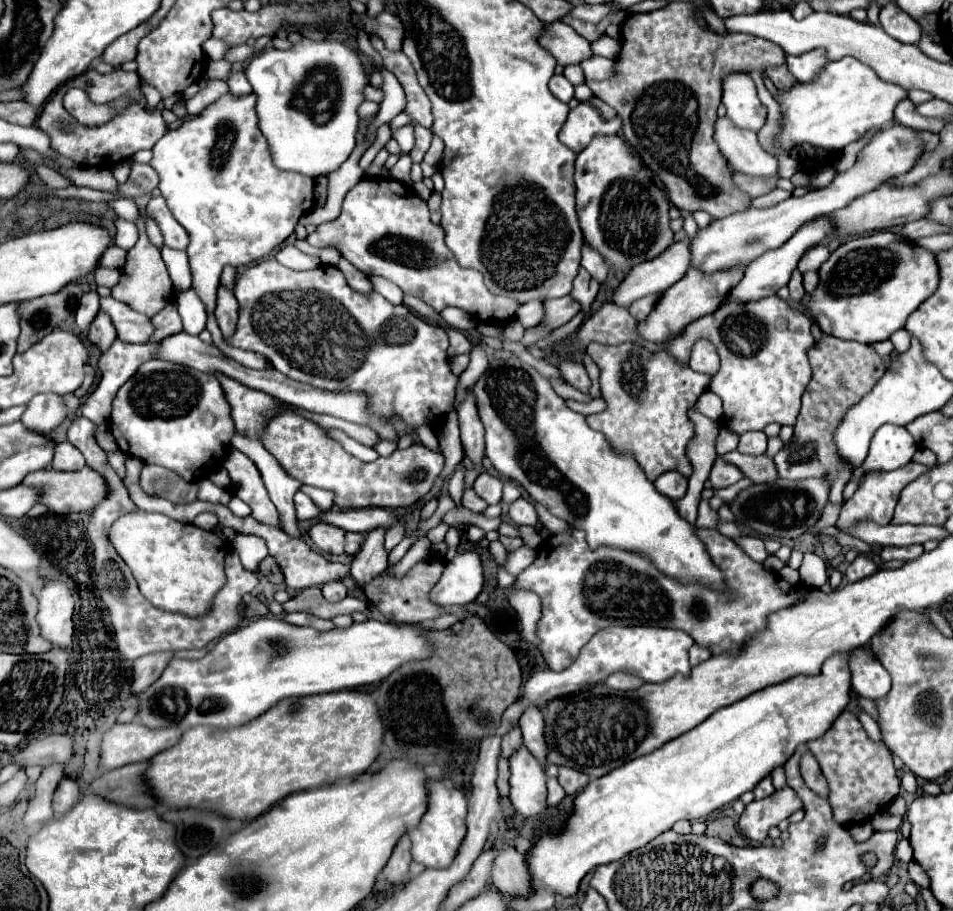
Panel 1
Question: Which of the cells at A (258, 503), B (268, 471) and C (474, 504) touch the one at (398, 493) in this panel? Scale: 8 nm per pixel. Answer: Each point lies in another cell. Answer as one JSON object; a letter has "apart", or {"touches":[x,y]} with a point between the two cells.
{"A":"apart","B":{"touches":[280,464]},"C":"apart"}

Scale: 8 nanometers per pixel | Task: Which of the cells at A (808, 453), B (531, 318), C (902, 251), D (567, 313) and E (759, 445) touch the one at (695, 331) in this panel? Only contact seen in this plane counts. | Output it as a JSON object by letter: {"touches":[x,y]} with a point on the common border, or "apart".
{"A":{"touches":[807,385]},"B":"apart","C":{"touches":[809,316]},"D":"apart","E":{"touches":[749,431]}}

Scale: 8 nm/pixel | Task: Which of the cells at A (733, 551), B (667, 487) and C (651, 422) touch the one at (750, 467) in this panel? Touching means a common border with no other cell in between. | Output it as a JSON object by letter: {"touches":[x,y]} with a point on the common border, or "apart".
{"A":"apart","B":"apart","C":"apart"}

